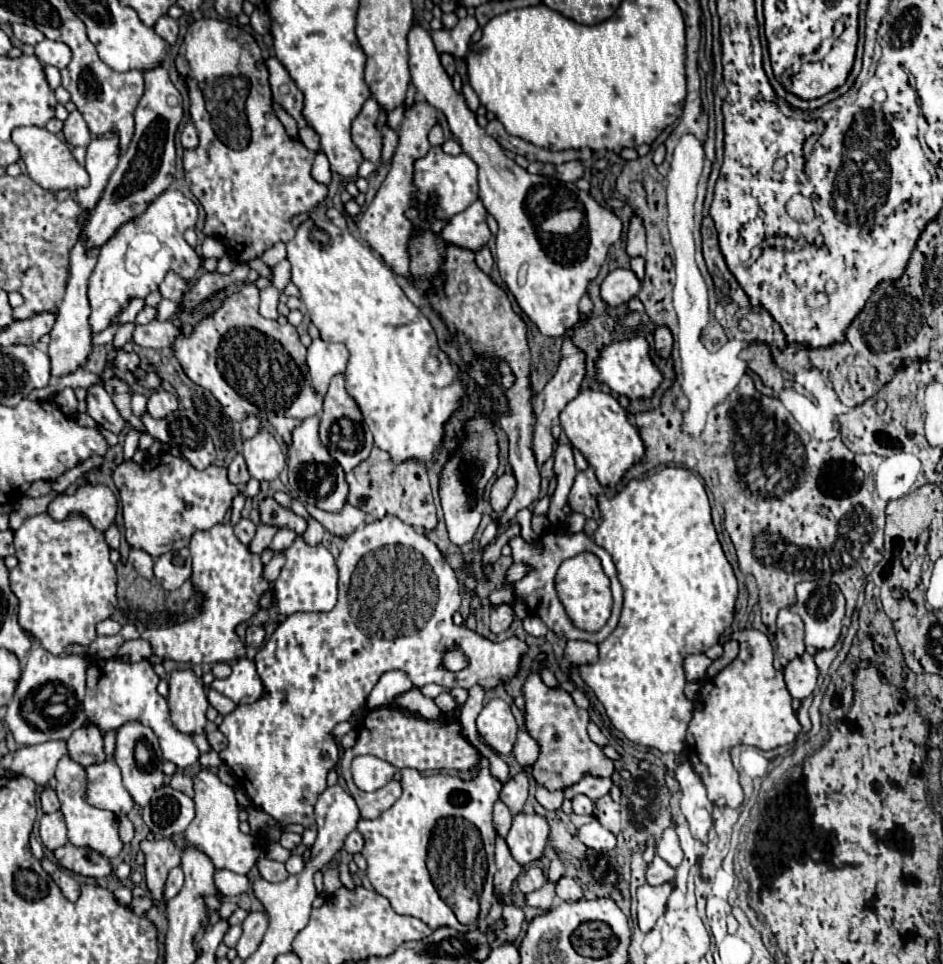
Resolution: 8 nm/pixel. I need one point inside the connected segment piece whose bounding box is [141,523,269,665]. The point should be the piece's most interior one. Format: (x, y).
(229, 579)

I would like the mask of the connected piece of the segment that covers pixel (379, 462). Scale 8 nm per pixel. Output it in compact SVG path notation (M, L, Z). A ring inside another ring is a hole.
M373 447L371 455L365 461L361 461L353 471L347 473L347 483L349 483L349 503L373 517L381 519L383 515L395 515L403 523L409 523L411 527L417 527L421 531L435 529L437 525L435 513L437 509L433 505L427 469L415 459L409 459L409 463L395 465L389 459L389 453Z

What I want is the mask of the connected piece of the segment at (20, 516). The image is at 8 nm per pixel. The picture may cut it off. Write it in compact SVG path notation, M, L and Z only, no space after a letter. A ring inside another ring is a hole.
M49 493L45 497L37 497L37 499L31 499L31 497L21 497L19 499L19 509L15 513L9 515L9 529L17 531L21 527L21 523L27 519L27 517L33 517L33 515L39 515L39 513L45 513L47 505L51 503L51 499L55 499L57 493Z

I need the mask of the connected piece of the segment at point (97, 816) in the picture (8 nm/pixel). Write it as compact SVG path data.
M61 757L57 763L57 771L55 771L55 779L57 779L57 797L61 801L61 813L65 817L65 825L67 825L67 839L71 845L75 847L89 847L97 853L101 853L103 857L107 857L109 861L113 861L121 849L123 843L119 839L117 833L117 817L111 811L105 809L95 809L93 805L85 803L83 793L85 793L85 769L75 763L69 757Z

